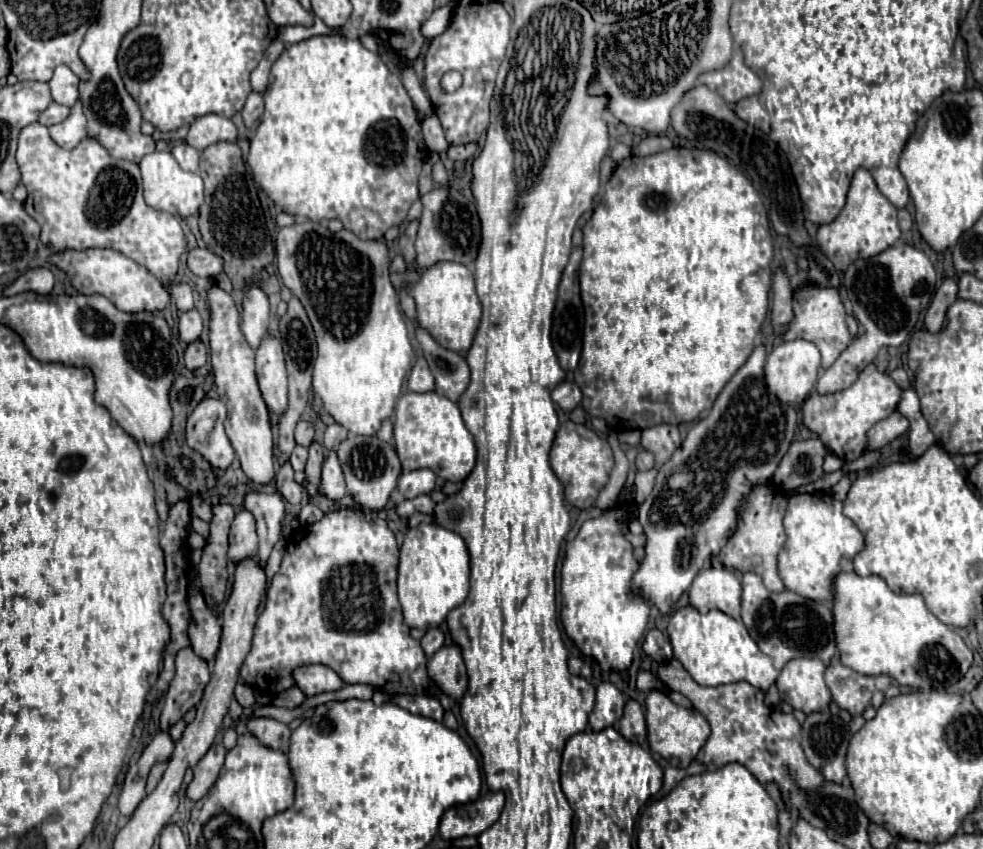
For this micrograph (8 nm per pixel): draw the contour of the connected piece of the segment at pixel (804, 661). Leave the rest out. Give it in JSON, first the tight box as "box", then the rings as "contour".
{"box":[777,658,831,714],"contour":[[[795,658],[787,662],[777,678],[781,698],[805,714],[817,712],[831,702],[831,692],[823,680],[825,664],[819,658]]]}

